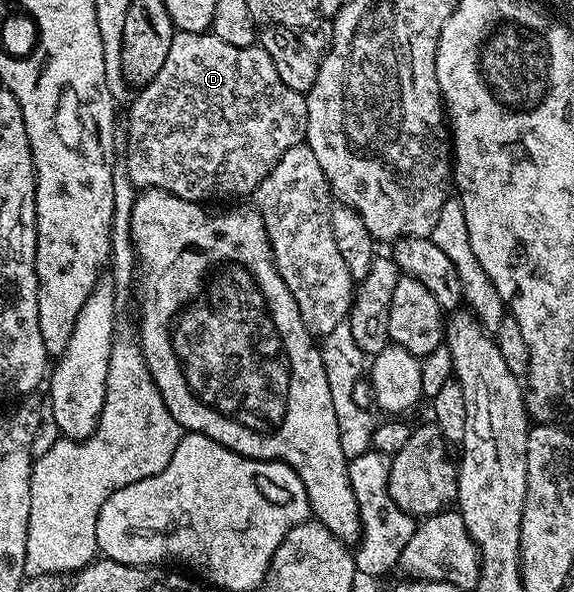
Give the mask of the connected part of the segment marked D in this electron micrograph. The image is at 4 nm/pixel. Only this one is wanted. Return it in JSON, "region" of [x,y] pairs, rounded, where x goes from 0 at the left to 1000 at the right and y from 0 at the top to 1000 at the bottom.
{"region":[[[308,52],[307,63],[296,71],[296,91],[289,91],[289,105],[282,105],[282,118],[268,125],[261,140],[235,157],[237,171],[223,189],[223,258],[214,258],[213,284],[223,289],[223,304],[239,311],[239,319],[274,318],[284,324],[317,334],[319,338],[376,338],[382,331],[418,331],[423,324],[444,326],[446,318],[463,301],[467,289],[476,284],[514,243],[531,235],[537,213],[537,172],[528,155],[505,152],[491,132],[484,132],[484,118],[477,118],[477,105],[470,105],[470,91],[451,78],[416,81],[401,78],[401,71],[387,71],[387,64],[352,54]]]}

